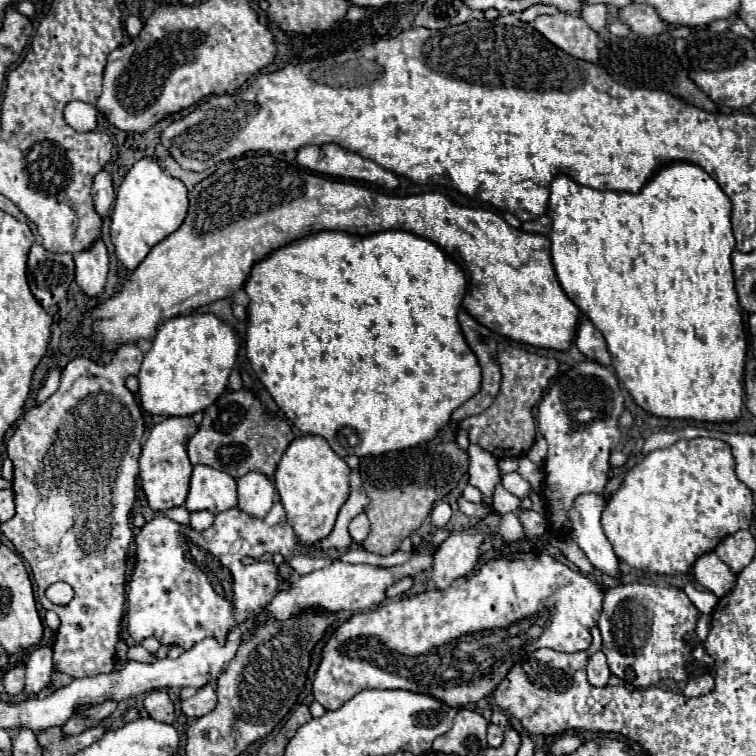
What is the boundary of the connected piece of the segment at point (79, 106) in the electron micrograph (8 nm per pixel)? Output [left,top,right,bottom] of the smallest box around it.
[64,100,96,132]

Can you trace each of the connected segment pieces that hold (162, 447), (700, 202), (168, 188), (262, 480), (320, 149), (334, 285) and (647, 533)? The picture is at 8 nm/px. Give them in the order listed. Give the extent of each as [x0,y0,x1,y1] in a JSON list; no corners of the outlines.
[[140,416,198,510],[548,160,746,422],[110,160,188,272],[238,472,274,518],[296,144,398,190],[244,230,480,456],[602,438,754,576]]

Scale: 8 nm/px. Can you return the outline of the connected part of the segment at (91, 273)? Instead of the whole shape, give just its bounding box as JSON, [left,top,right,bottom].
[74,238,108,296]

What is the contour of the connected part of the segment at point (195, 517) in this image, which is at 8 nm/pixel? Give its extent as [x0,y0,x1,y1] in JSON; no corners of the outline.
[190,510,214,532]

